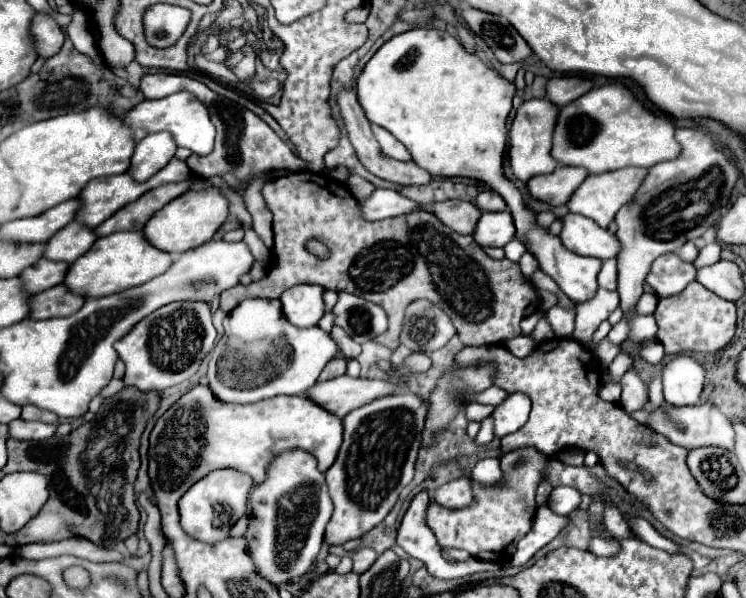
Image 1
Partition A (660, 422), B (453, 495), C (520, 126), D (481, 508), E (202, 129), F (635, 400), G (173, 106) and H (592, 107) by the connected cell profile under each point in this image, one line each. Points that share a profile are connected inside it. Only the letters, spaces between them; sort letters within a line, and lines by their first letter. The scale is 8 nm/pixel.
A
B
C
D
E G
F
H

